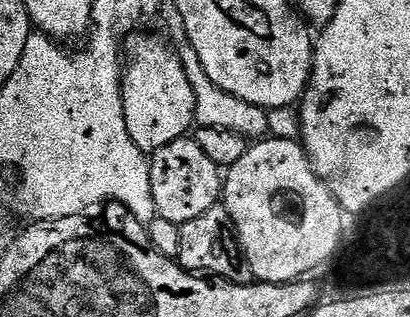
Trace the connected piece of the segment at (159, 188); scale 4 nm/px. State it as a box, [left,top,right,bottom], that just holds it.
[149,137,224,224]

